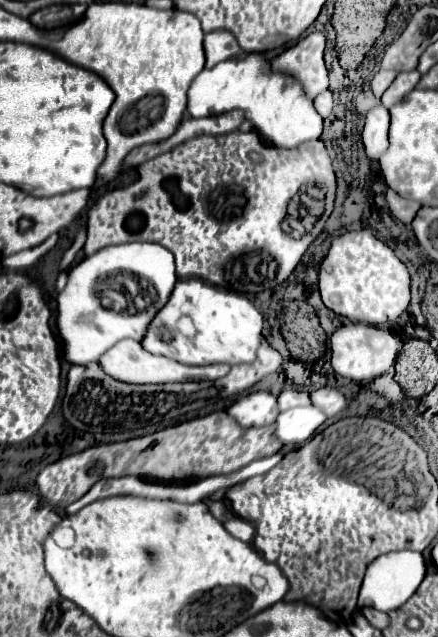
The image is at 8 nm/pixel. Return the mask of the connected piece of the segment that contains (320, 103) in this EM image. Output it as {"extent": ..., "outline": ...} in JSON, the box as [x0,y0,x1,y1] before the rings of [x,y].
{"extent":[315,91,333,117],"outline":[[[325,91],[323,95],[319,95],[315,99],[315,107],[317,111],[321,113],[321,117],[327,117],[331,111],[333,111],[333,97],[331,97],[331,91]]]}

